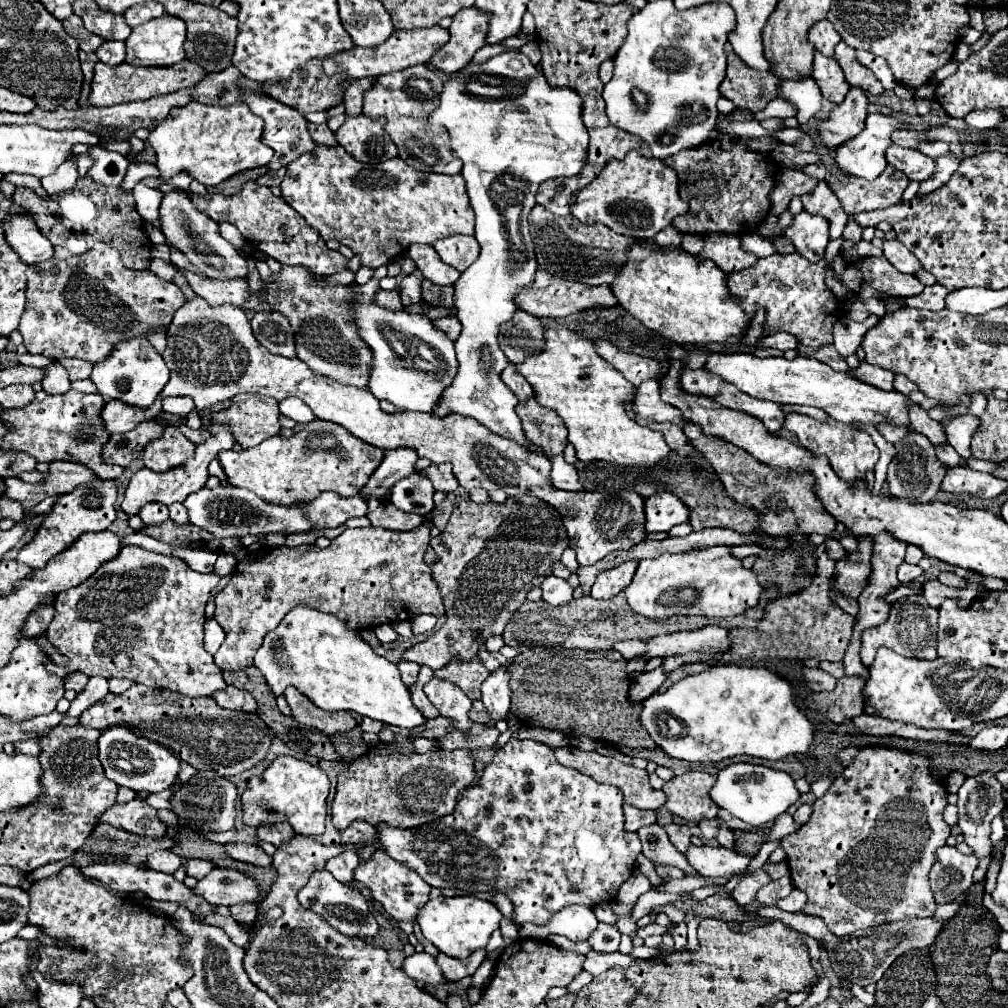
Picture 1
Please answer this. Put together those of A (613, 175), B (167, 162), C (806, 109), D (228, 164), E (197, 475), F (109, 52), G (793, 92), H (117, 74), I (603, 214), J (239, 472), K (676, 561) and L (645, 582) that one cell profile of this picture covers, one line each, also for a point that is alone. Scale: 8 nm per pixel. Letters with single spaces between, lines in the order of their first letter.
A I
B D
C G
E
F
H
J
K L

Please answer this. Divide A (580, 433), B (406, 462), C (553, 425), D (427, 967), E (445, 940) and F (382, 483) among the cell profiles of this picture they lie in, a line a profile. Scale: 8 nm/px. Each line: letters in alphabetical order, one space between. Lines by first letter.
A
B F
C
D
E

